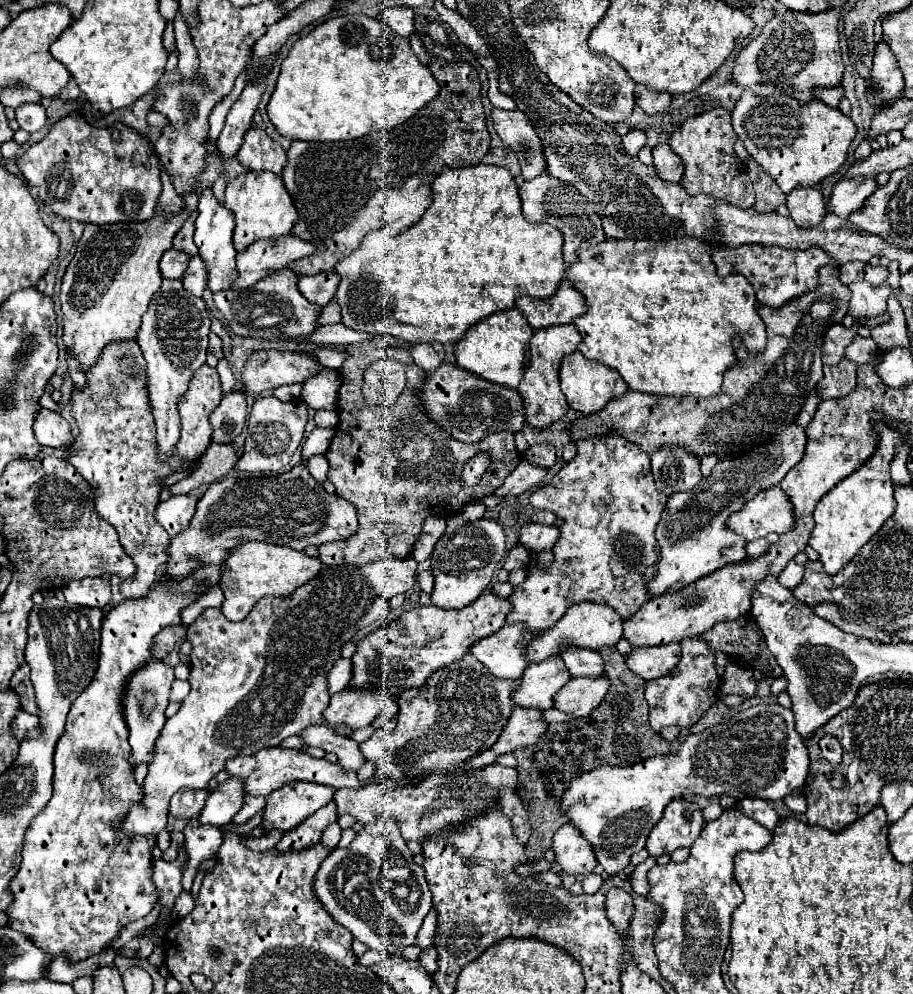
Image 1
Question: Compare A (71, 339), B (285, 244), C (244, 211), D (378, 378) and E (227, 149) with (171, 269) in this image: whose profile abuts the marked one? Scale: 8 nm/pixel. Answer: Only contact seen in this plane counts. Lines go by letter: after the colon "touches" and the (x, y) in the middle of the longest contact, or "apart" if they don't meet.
A: touches (159, 260)
B: apart
C: apart
D: apart
E: apart

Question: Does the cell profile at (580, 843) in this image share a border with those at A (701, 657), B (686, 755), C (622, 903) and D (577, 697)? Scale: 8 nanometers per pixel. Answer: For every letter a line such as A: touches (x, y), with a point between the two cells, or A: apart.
A: apart
B: touches (585, 839)
C: apart
D: apart

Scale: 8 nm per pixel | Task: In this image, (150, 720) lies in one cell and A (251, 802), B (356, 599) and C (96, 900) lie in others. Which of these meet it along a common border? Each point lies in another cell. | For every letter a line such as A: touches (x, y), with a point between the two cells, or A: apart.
A: apart
B: touches (156, 742)
C: touches (124, 714)

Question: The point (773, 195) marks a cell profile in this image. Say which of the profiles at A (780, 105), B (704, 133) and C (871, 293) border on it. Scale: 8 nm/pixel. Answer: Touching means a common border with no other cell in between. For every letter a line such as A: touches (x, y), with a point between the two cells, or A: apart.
A: touches (769, 176)
B: touches (752, 185)
C: apart

